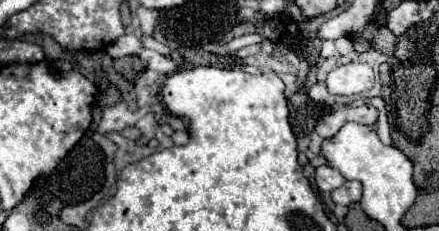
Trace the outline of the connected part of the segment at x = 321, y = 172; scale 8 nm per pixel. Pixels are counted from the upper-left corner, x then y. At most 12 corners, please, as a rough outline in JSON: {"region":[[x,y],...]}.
{"region":[[329,165],[317,167],[319,191],[333,191],[347,179]]}

